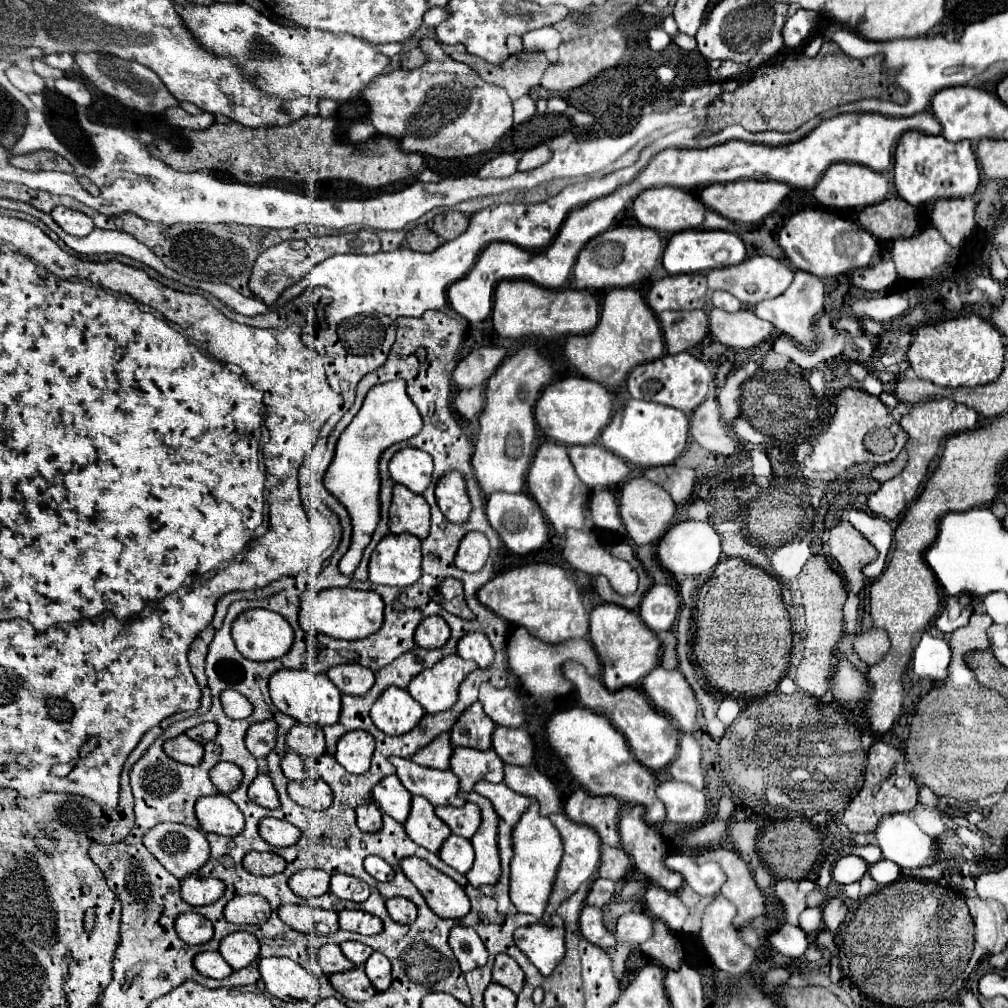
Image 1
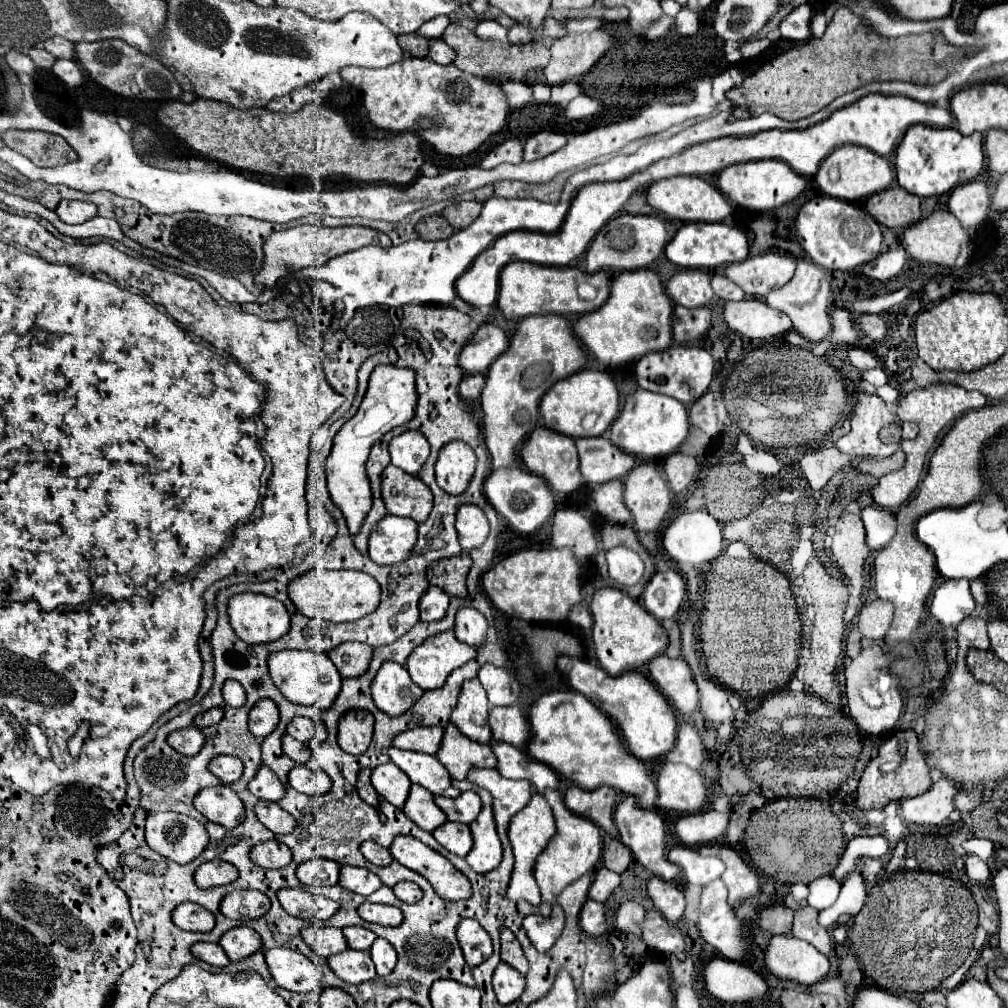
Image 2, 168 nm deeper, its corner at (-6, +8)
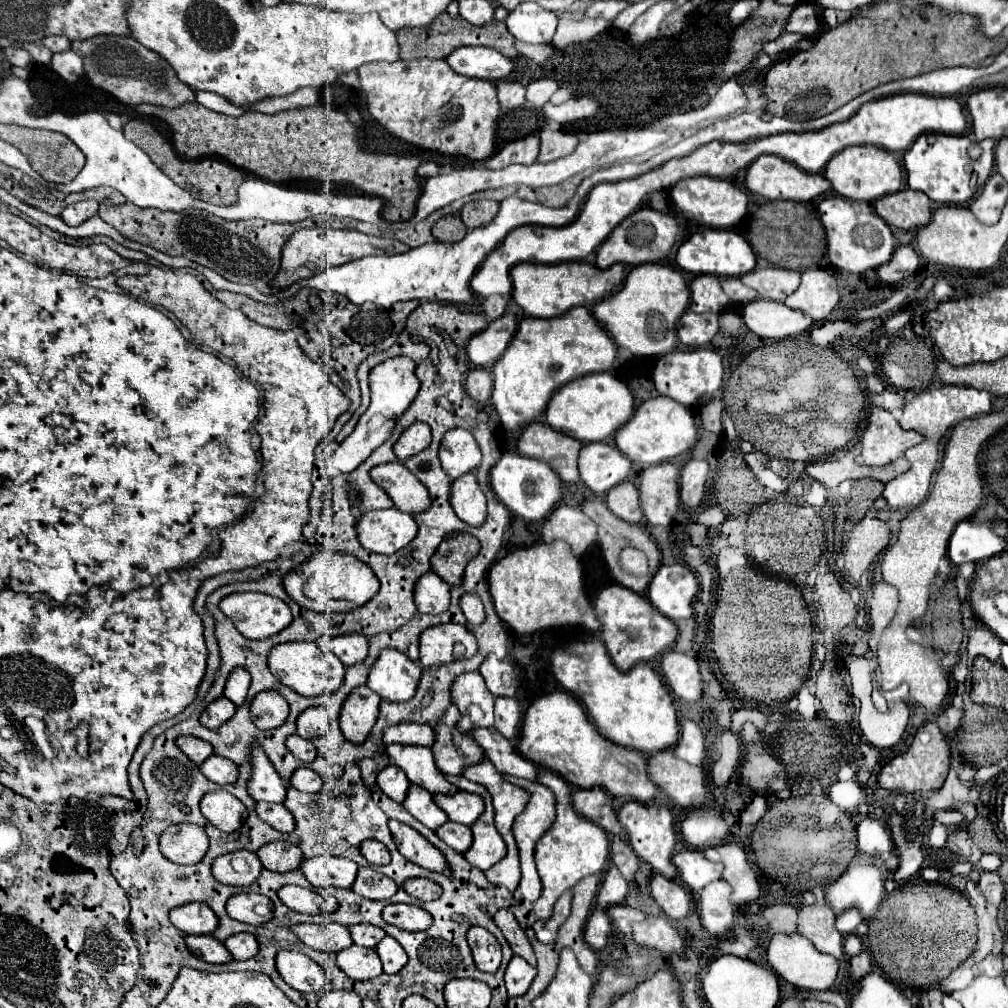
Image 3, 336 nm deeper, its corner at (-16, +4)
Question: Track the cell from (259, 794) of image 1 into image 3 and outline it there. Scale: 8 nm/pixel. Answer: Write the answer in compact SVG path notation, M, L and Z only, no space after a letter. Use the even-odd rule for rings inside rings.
M254 740L250 748L250 766L252 774L248 780L248 794L254 800L264 802L284 802L286 798L286 784L274 770L272 762L266 758L260 744Z

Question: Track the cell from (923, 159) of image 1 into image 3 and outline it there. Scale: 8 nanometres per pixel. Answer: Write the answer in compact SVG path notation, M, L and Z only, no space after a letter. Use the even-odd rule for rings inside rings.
M922 134L904 156L904 166L908 172L908 186L912 190L924 192L930 200L940 204L964 204L968 202L978 186L986 182L994 164L994 140L982 140L980 156L970 156L970 146L974 142L968 136L946 136L946 134Z

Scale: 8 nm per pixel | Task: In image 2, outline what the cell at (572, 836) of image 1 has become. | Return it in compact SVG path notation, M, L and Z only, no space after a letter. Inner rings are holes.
M546 790L544 798L548 800L548 804L550 804L550 808L554 812L558 832L550 840L546 850L538 856L536 866L534 866L534 876L536 876L536 882L538 882L540 892L542 892L540 914L550 916L550 910L552 910L552 904L554 904L556 896L566 886L570 886L574 880L578 880L580 876L592 872L594 866L598 864L598 860L602 856L602 834L600 834L600 828L592 820L586 820L582 816L574 816L564 806L564 802L562 802L562 798L560 798L560 794L556 790Z

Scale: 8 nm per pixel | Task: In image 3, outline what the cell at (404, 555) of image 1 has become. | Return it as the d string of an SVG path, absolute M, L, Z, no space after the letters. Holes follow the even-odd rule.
M398 508L364 512L356 520L358 542L376 554L394 554L404 548L418 532L418 524L410 514Z

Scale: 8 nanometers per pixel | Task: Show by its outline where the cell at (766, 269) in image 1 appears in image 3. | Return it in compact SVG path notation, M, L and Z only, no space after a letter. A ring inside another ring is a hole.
M760 268L760 270L752 270L744 276L740 276L740 280L754 288L762 298L768 300L786 300L800 284L800 272L796 270L786 270L786 268Z

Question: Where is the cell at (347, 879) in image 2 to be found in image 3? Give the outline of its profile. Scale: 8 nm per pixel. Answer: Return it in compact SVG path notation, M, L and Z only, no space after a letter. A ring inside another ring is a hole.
M358 868L358 876L352 890L370 900L390 900L396 894L398 886L394 884L394 880L372 868Z

